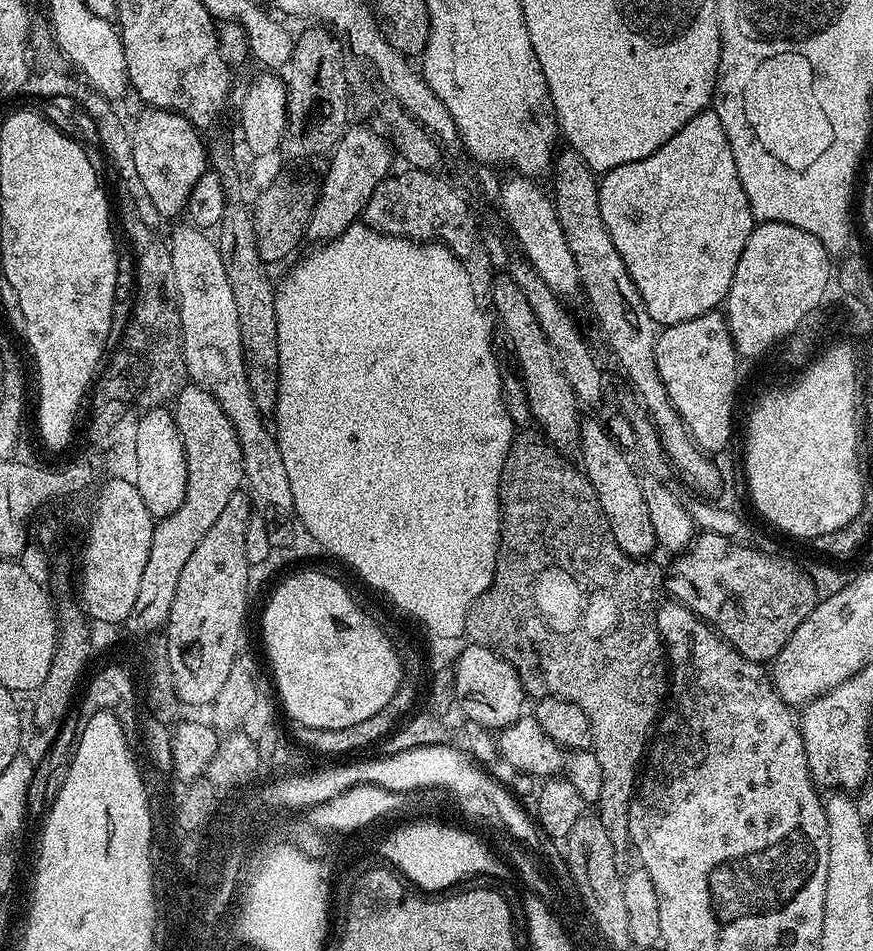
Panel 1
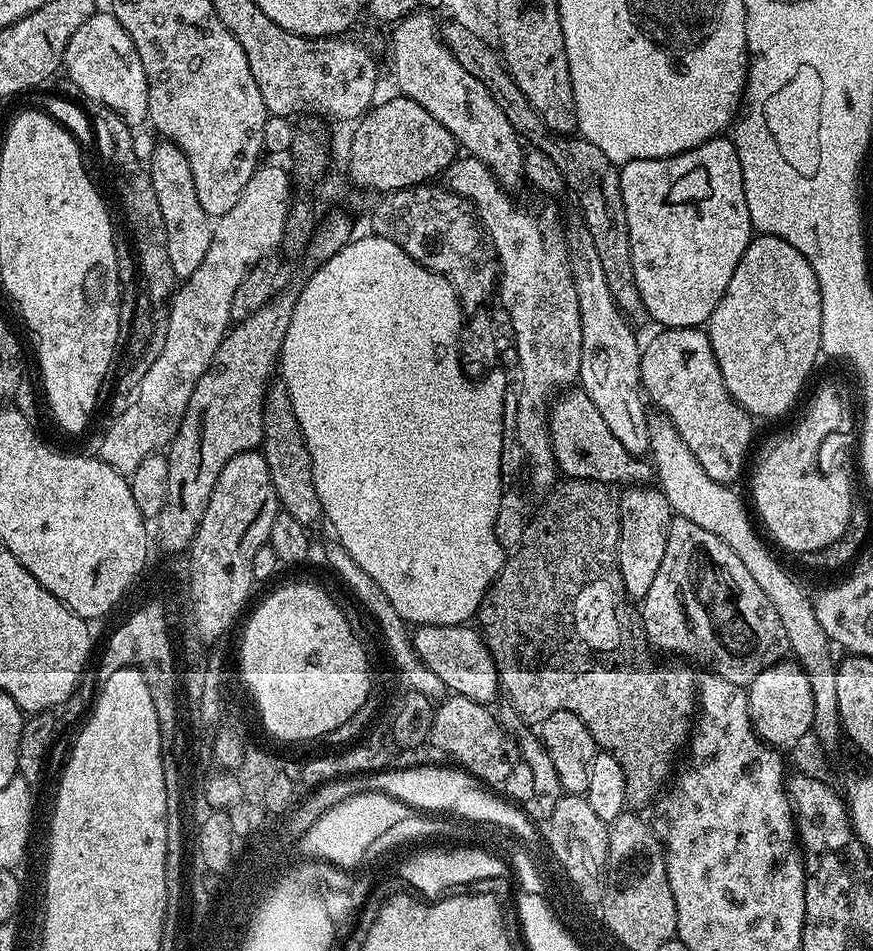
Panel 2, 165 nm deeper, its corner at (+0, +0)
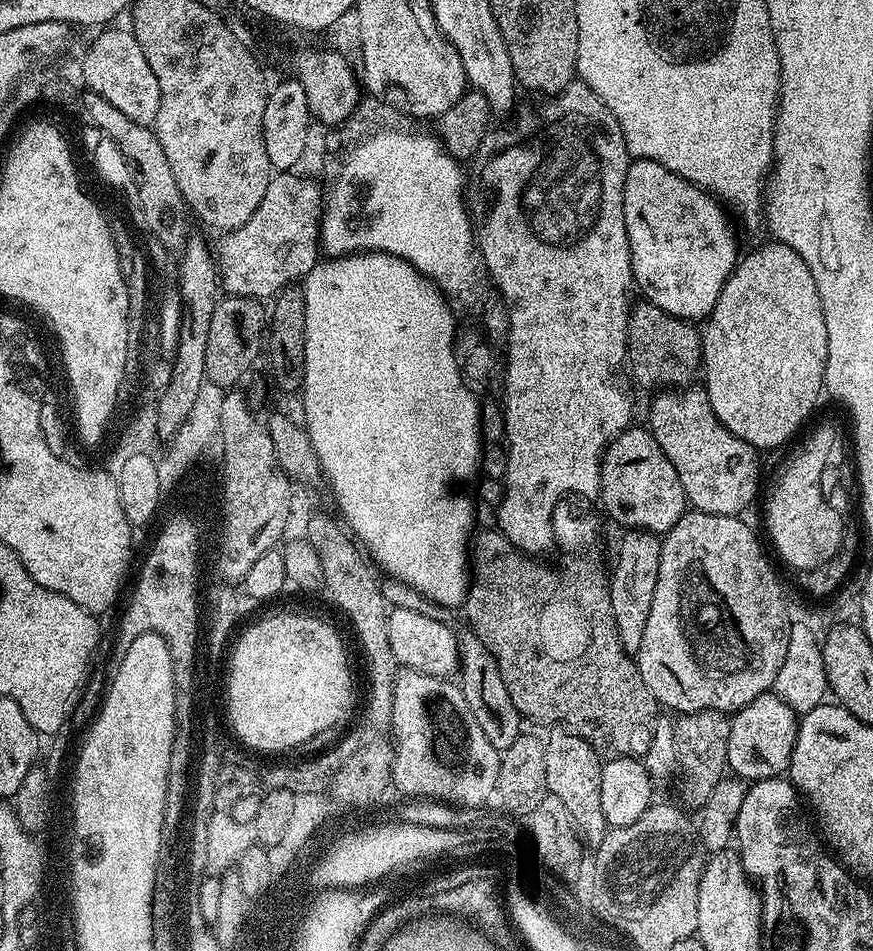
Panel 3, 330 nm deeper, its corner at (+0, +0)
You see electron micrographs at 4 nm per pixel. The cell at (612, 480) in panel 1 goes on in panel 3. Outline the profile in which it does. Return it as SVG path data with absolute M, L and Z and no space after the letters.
M628 530L620 540L616 565L611 565L608 589L610 606L618 630L618 638L624 651L636 653L642 646L642 634L646 631L646 618L650 618L650 605L654 603L654 586L658 586L658 562L660 561L661 537L655 532Z

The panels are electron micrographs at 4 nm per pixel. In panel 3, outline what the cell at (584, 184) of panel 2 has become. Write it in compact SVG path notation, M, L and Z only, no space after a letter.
M645 300L638 301L639 303L636 305L636 303L631 307L631 310L629 311L628 315L628 326L627 326L627 336L628 336L628 342L627 342L627 348L628 348L628 368L635 378L635 380L644 388L656 388L652 390L660 390L663 388L683 388L687 387L693 380L691 380L695 374L697 377L697 374L701 371L702 368L702 336L701 333L697 330L697 327L690 323L687 320L680 319L674 317L672 314L667 314L666 311L662 310L660 307L654 307L653 304L649 303Z

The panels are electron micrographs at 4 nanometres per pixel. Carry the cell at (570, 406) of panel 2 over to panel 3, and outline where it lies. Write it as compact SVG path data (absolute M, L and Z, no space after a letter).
M629 426L618 439L604 452L604 461L600 464L600 491L599 499L604 499L604 508L628 530L639 530L642 532L655 532L663 534L671 530L674 522L682 518L686 511L686 501L682 482L678 478L678 470L666 458L662 446L653 438L647 427Z

